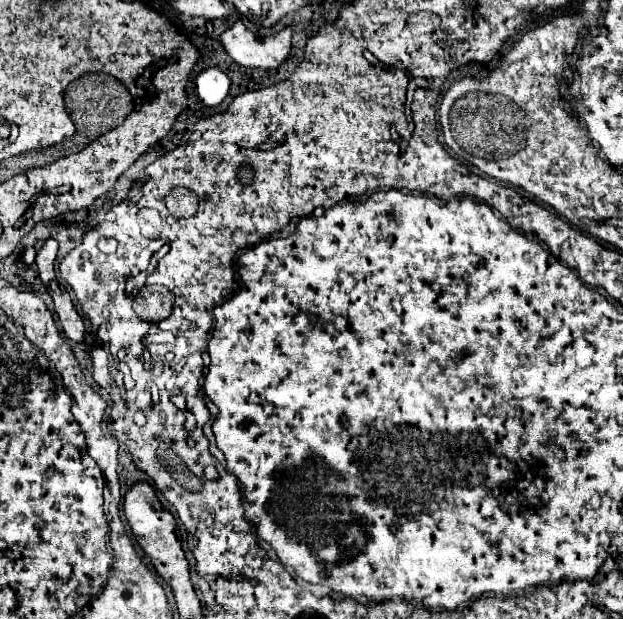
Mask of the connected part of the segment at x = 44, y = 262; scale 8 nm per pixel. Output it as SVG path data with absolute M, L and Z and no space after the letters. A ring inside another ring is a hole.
M49 238L49 240L43 244L43 248L37 252L37 258L35 258L37 268L41 268L41 272L43 272L43 270L45 270L45 272L53 272L53 268L55 268L55 258L57 258L57 242L55 242L53 238Z

